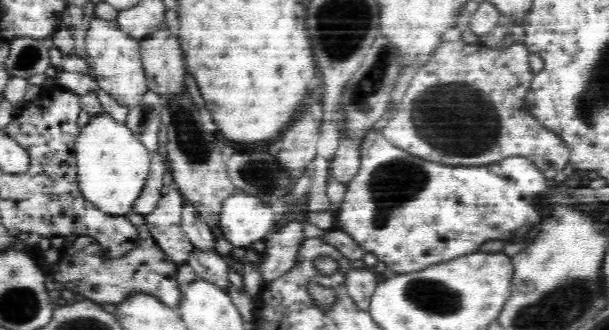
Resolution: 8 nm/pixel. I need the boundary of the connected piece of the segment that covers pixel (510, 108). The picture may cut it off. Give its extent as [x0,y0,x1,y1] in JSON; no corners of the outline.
[383,41,570,179]

